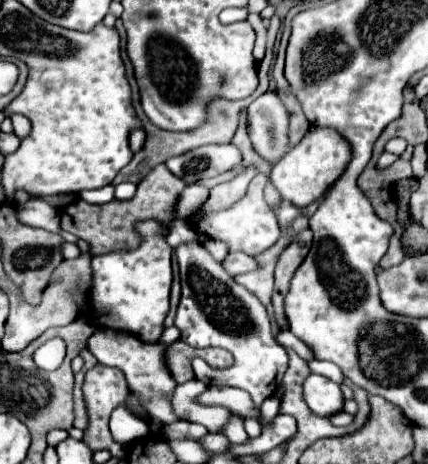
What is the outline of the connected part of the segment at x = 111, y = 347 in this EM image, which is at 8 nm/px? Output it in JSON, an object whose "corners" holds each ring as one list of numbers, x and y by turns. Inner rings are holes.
{"corners":[[100,328,88,339,87,348,100,363,122,369,122,373,126,375,128,387,142,399,142,403,150,411,152,419,162,421,162,423,178,421,178,417,172,413,172,407,166,399,166,395,170,395,170,391,174,391,176,381,172,379,172,375,168,373,166,363,164,363,164,349,166,349,164,343,144,343,136,335]]}

